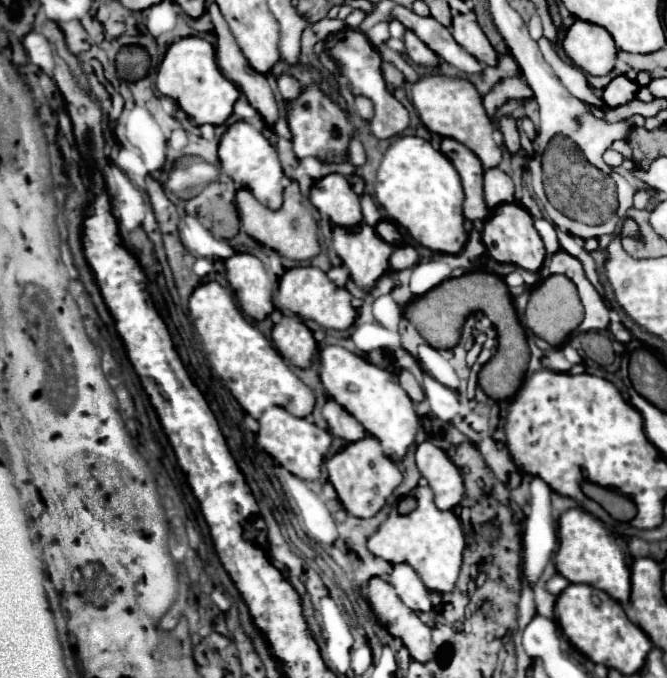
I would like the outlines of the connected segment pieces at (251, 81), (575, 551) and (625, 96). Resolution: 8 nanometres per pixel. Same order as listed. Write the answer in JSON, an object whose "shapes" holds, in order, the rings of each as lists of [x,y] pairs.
{"shapes":[[[[209,3],[207,5],[207,13],[211,15],[211,21],[215,25],[215,35],[217,35],[217,65],[221,69],[221,73],[245,93],[247,101],[261,113],[261,117],[265,119],[265,123],[267,125],[273,125],[279,119],[279,109],[277,109],[273,91],[271,91],[271,87],[267,83],[267,77],[265,75],[259,75],[259,73],[255,73],[255,69],[251,69],[251,65],[243,57],[243,53],[241,53],[241,49],[239,49],[233,33],[227,29],[227,21],[223,21],[223,15],[219,13],[219,7],[215,3]]],[[[573,507],[561,515],[555,567],[569,583],[585,583],[597,587],[619,603],[627,603],[631,594],[631,563],[633,557],[627,551],[627,543],[609,531],[597,517],[583,511],[581,507]]],[[[615,77],[605,89],[603,89],[603,103],[611,109],[621,107],[635,99],[639,85],[635,81],[629,81],[627,77]]]]}

